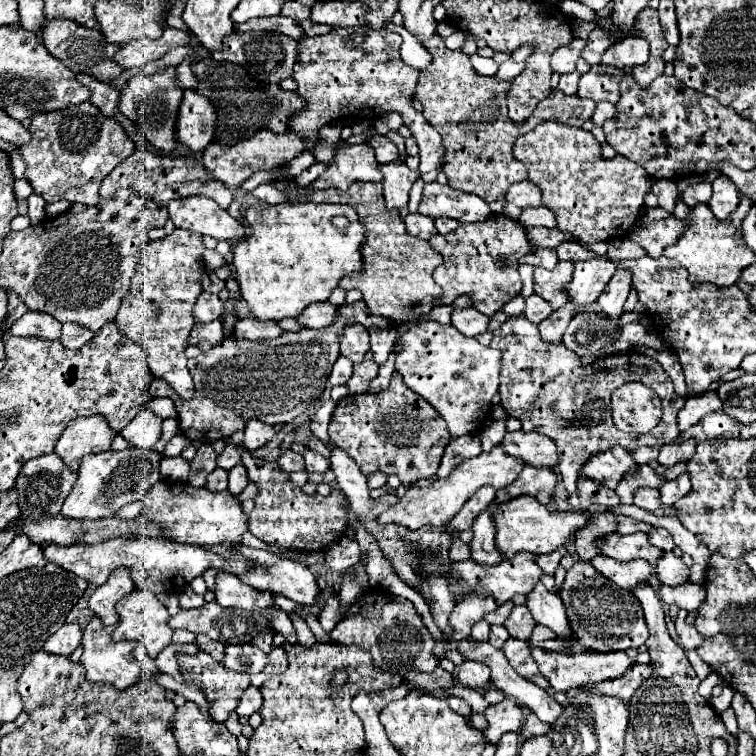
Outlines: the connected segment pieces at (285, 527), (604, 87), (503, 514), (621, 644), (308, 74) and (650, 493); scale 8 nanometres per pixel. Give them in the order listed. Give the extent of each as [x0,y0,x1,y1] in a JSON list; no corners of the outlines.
[[243,449,347,551],[577,65,623,101],[493,497,587,557],[559,563,649,651],[289,27,443,173],[633,487,677,515]]

